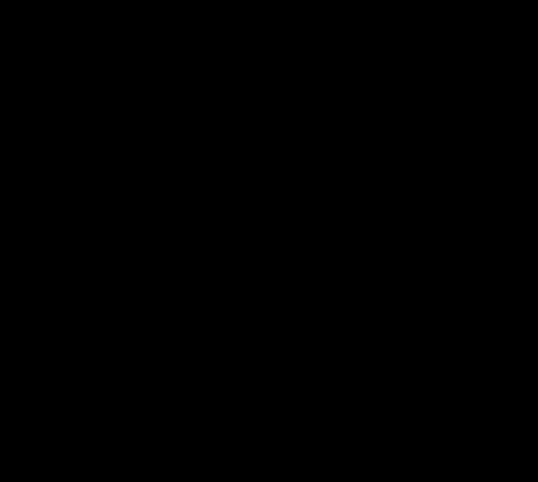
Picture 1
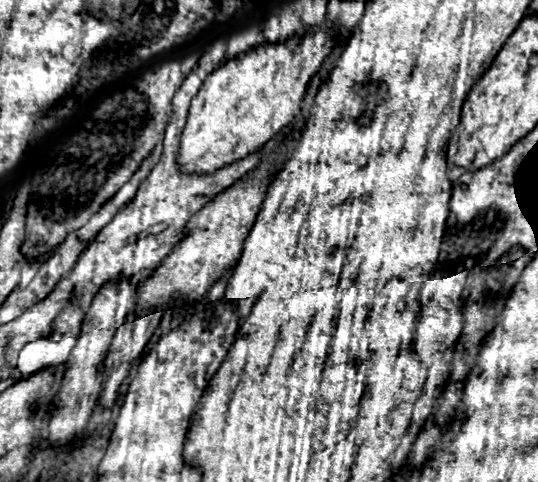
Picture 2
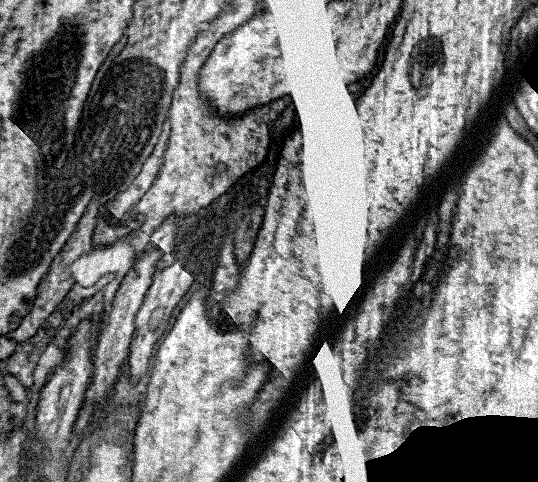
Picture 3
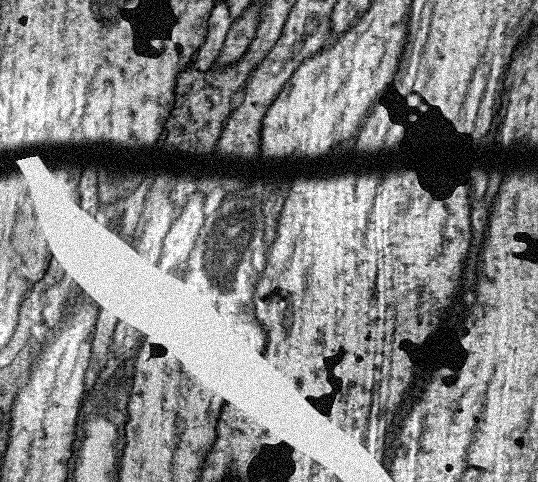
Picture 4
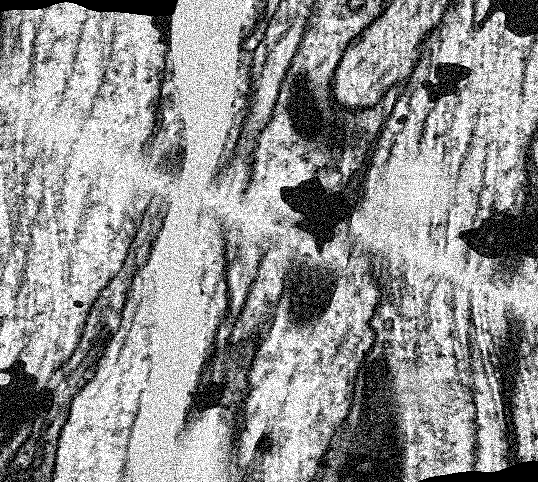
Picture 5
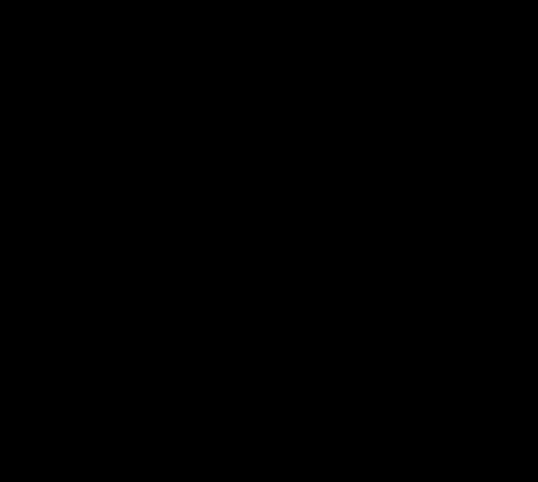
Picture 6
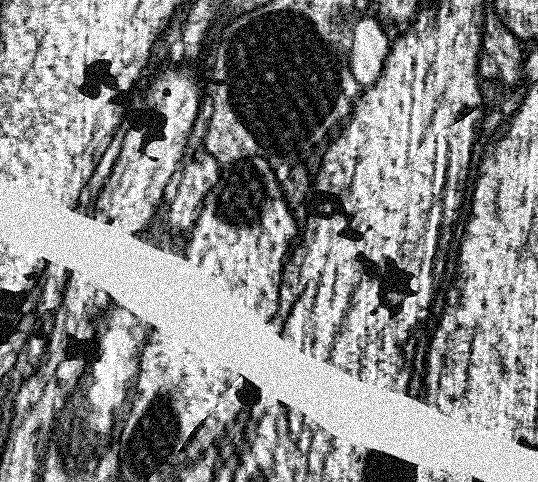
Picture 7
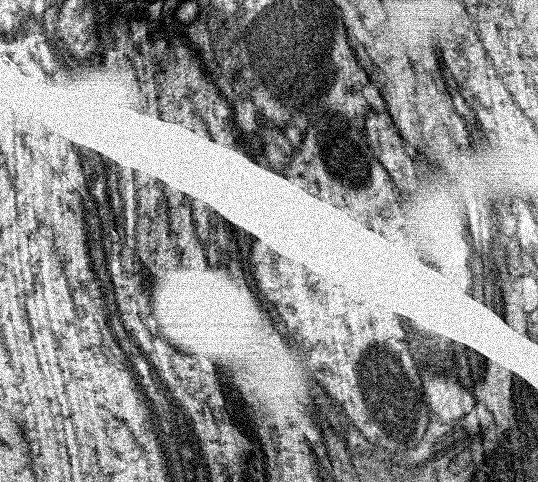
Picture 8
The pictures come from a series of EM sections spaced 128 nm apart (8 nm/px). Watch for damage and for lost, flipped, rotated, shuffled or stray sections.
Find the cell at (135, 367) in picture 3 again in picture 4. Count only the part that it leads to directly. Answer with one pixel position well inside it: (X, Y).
(172, 264)

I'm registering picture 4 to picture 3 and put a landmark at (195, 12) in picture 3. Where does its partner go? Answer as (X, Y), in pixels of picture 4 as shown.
(233, 91)

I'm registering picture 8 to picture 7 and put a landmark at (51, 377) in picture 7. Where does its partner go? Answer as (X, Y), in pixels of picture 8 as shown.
(518, 309)

